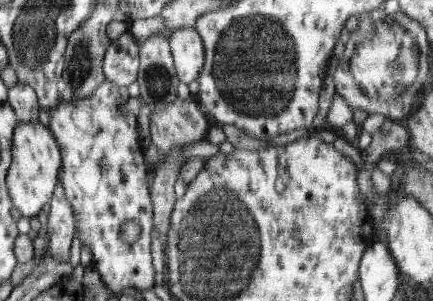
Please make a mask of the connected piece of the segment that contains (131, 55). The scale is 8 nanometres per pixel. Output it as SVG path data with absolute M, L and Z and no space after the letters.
M125 31L108 45L102 70L105 80L116 86L130 86L139 73L139 45Z

